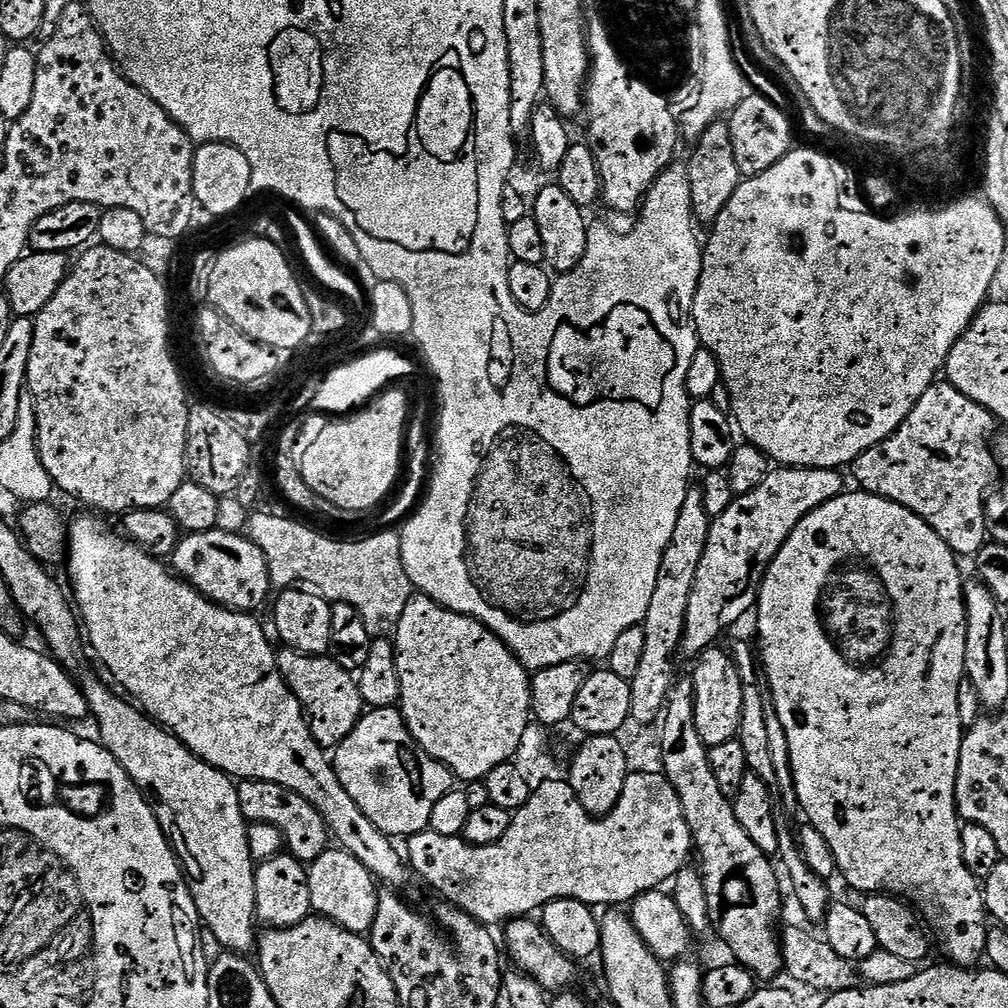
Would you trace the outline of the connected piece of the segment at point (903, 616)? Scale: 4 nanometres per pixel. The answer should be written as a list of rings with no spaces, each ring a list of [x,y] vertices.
[[[863,490],[845,491],[843,494],[834,497],[832,500],[825,502],[821,508],[815,508],[810,514],[806,514],[806,518],[802,518],[802,522],[798,522],[798,526],[786,538],[786,542],[778,550],[778,554],[772,560],[772,564],[768,568],[767,574],[764,576],[764,581],[760,583],[760,599],[758,601],[758,613],[760,617],[757,618],[756,624],[760,627],[760,648],[758,646],[759,655],[764,655],[764,668],[762,664],[762,672],[768,675],[768,684],[772,687],[770,698],[776,703],[776,713],[778,718],[782,718],[782,726],[786,730],[786,742],[790,750],[790,766],[792,767],[792,777],[796,783],[796,803],[808,817],[807,823],[814,825],[818,830],[818,834],[822,834],[822,838],[826,838],[826,846],[830,846],[832,856],[836,859],[836,866],[839,875],[844,875],[844,880],[852,888],[857,888],[860,894],[891,894],[897,898],[903,898],[907,903],[913,905],[922,917],[925,925],[930,929],[931,935],[940,939],[940,944],[944,947],[944,952],[949,961],[953,965],[959,966],[961,969],[968,970],[976,964],[985,955],[988,947],[988,933],[990,931],[989,925],[984,925],[986,921],[986,913],[984,910],[984,893],[982,891],[981,881],[974,874],[970,874],[970,870],[966,870],[964,859],[962,858],[962,838],[960,837],[960,829],[962,821],[956,810],[956,775],[958,774],[958,766],[960,765],[960,747],[964,741],[964,734],[966,728],[960,724],[959,710],[958,710],[958,688],[959,683],[965,678],[964,663],[966,662],[966,610],[964,609],[964,586],[966,583],[965,577],[960,577],[960,568],[958,557],[949,544],[932,529],[929,524],[922,518],[918,518],[908,508],[902,507],[900,504],[894,503],[893,500],[887,500],[881,496],[874,496],[870,492]]]

